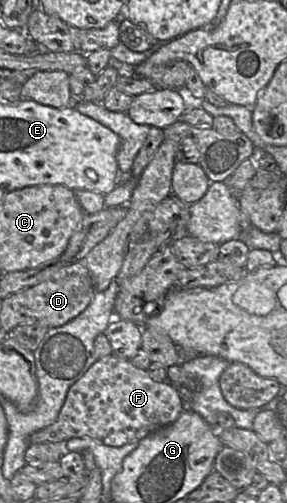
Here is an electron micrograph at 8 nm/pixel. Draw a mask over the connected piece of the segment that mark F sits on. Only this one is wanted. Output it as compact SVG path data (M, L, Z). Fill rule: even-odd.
M114 354L98 359L68 390L56 420L30 435L30 444L52 442L63 445L76 437L91 437L120 447L140 441L150 433L174 423L185 406L166 380L155 382L146 370Z

